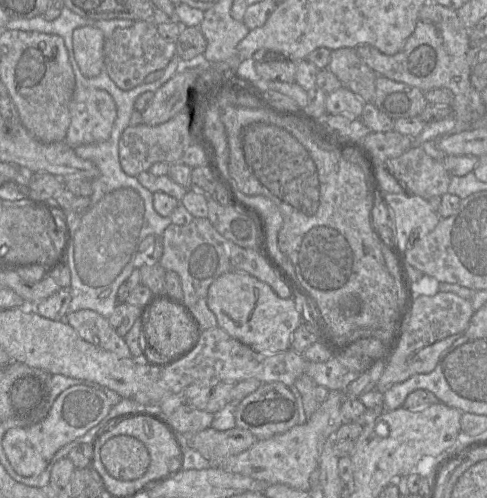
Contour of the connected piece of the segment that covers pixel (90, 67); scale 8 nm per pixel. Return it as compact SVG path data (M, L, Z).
M93 26L76 28L72 34L73 52L81 73L96 77L104 70L103 32Z

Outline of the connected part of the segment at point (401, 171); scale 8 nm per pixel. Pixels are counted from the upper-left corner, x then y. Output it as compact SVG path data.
M412 146L399 157L390 159L389 163L395 176L413 195L428 200L448 192L452 176L442 160L429 156L421 146Z

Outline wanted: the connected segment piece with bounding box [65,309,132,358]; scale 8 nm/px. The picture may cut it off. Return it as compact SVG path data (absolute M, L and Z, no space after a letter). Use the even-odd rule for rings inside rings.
M91 309L69 312L65 321L87 342L113 352L122 358L131 358L132 354L124 339L110 325L108 318Z

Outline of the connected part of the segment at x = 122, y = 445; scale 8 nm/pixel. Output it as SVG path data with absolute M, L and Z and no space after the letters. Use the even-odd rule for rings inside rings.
M129 435L110 438L102 446L100 456L108 473L122 481L140 478L150 464L150 456L144 443Z

